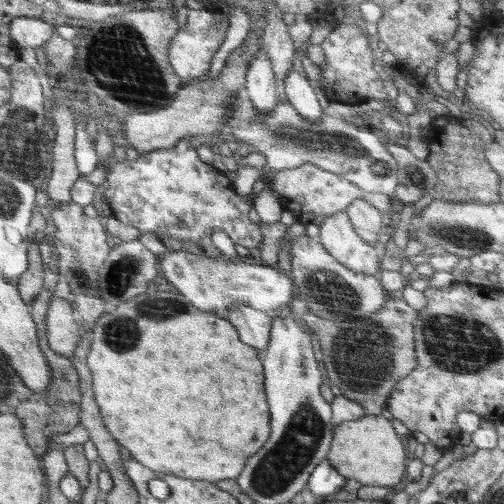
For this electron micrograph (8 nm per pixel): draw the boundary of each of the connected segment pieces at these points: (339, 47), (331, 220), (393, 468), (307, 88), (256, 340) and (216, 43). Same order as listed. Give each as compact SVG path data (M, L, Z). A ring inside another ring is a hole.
M340 22L336 26L320 47L324 51L324 61L319 65L320 78L319 84L322 94L328 100L343 103L361 103L367 100L382 100L385 106L390 106L391 101L386 101L388 96L380 96L386 94L382 79L378 76L378 72L374 70L374 54L368 46L368 38L364 38L365 32L358 30L358 25L352 26L352 23Z
M346 212L327 216L319 226L317 238L334 258L354 272L376 275L380 272L380 262L376 248L357 232Z
M368 415L338 425L328 462L334 470L342 473L342 476L359 480L362 485L394 484L397 488L407 468L402 442L394 432L390 420L382 418L381 415Z
M292 69L284 79L284 88L287 100L303 119L321 123L319 120L323 111L307 78Z
M237 304L229 308L225 318L228 318L230 324L238 326L238 332L242 332L242 340L246 340L246 344L262 352L268 346L272 320L268 318L266 311L247 304Z
M200 3L189 6L186 18L186 25L182 28L182 32L177 32L178 36L174 35L174 44L170 44L169 63L174 64L174 72L181 76L181 80L192 83L204 78L212 67L213 57L224 43L229 21L221 23L215 21L211 8L206 8Z

